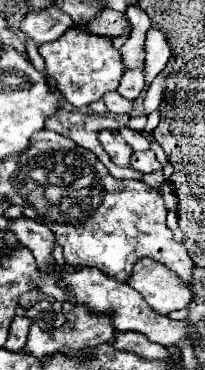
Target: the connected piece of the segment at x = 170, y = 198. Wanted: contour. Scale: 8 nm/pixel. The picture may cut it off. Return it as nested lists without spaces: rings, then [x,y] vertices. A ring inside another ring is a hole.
[[[164,182],[164,186],[162,186],[160,194],[162,194],[164,202],[166,202],[166,208],[168,208],[168,210],[176,210],[176,194],[174,194],[174,190],[172,190],[172,184],[170,184],[170,182]]]

